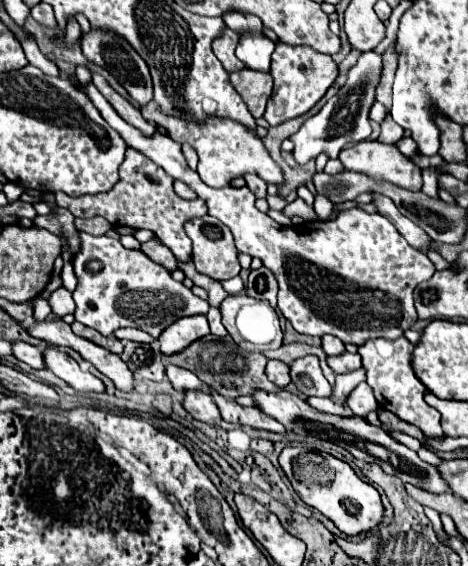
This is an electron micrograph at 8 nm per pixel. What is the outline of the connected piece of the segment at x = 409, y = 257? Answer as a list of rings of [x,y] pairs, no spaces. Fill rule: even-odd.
[[[68,75],[68,79],[88,95],[108,125],[112,125],[130,147],[152,159],[170,177],[184,181],[206,201],[208,215],[216,217],[232,231],[238,251],[258,257],[264,267],[276,275],[280,283],[278,309],[298,333],[318,337],[330,333],[344,343],[362,345],[372,337],[398,339],[418,321],[412,293],[416,285],[430,279],[436,269],[428,255],[412,249],[386,217],[378,213],[370,215],[362,209],[346,209],[334,221],[308,221],[290,227],[278,227],[268,219],[264,221],[264,213],[254,207],[256,197],[248,187],[208,187],[200,181],[198,173],[186,165],[180,143],[160,131],[152,133],[152,137],[140,133],[140,129],[128,125],[114,111],[92,83],[80,83],[74,75]]]

